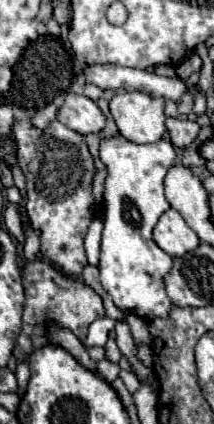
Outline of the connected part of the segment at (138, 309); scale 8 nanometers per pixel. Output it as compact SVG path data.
M121 134L101 140L99 158L107 168L103 192L103 240L99 272L101 284L111 294L117 308L127 310L145 320L157 316L167 318L173 304L165 294L163 276L171 270L173 260L151 238L159 216L169 210L163 194L165 170L175 164L175 148L169 140L153 144L135 144Z

